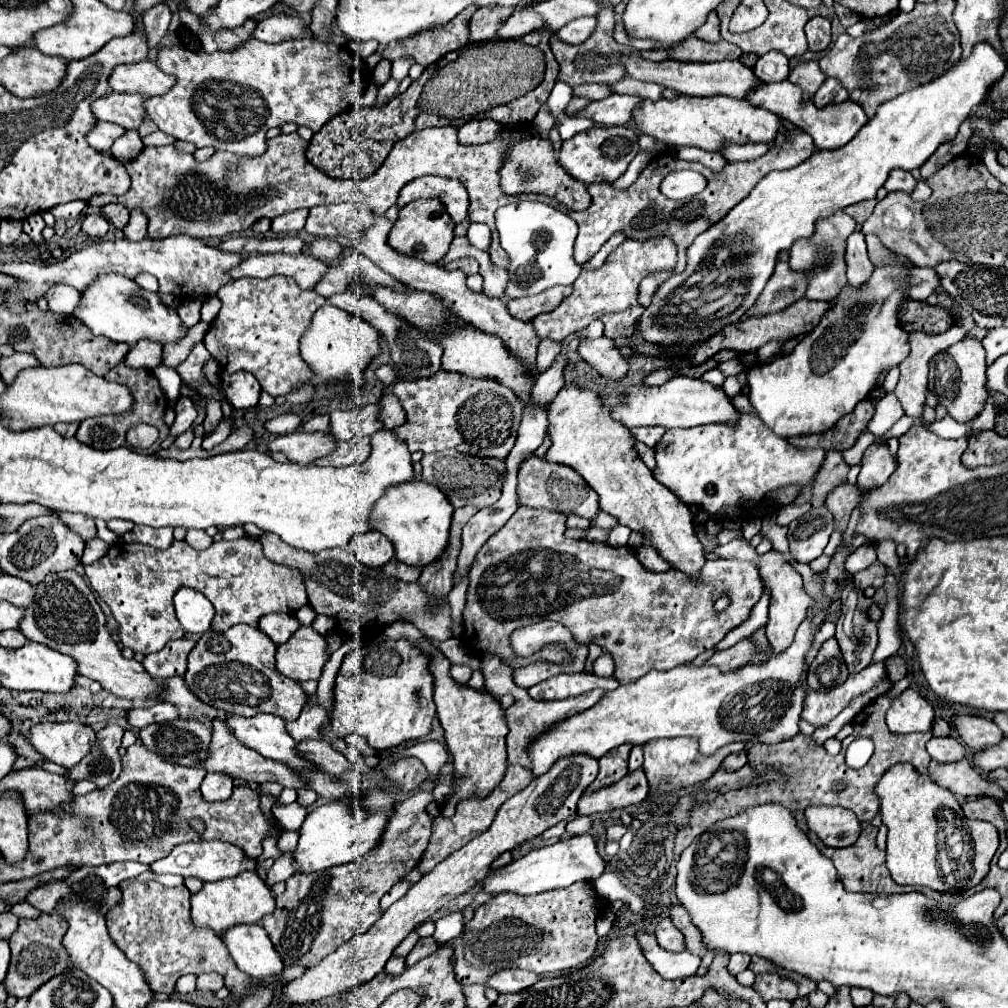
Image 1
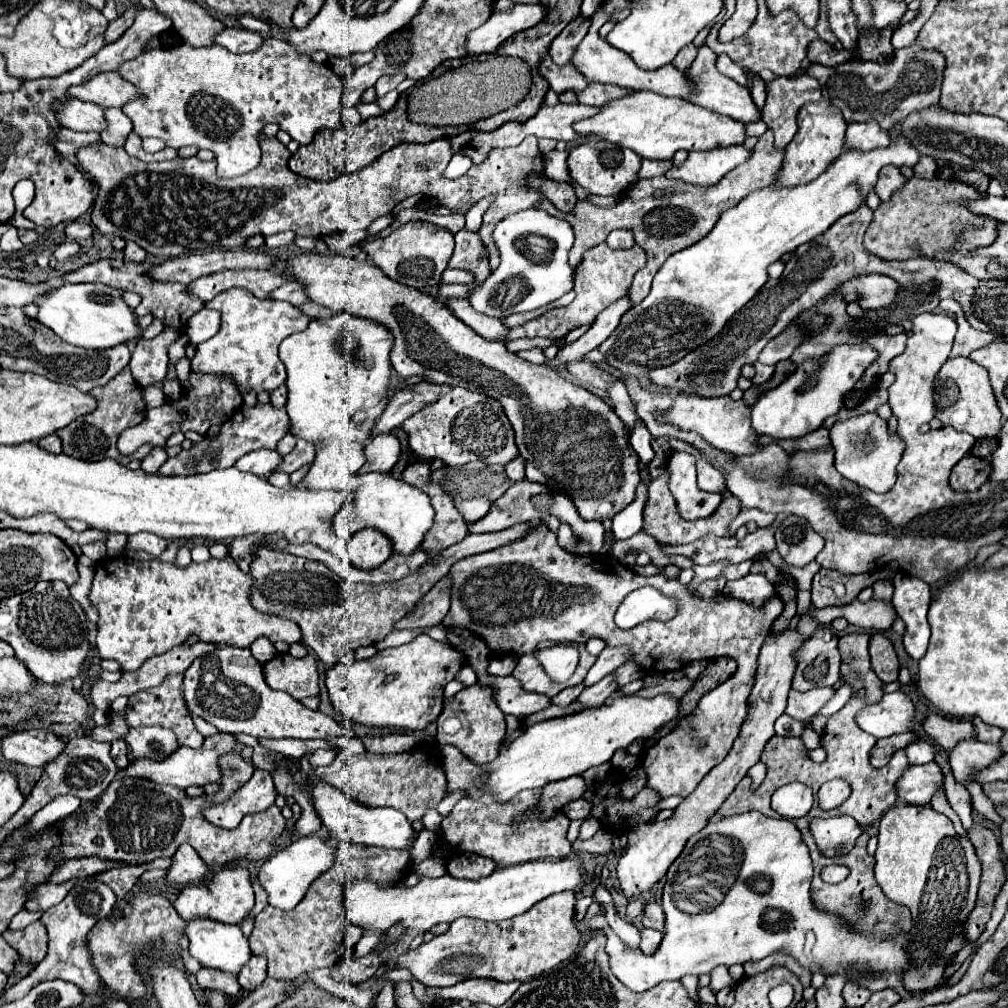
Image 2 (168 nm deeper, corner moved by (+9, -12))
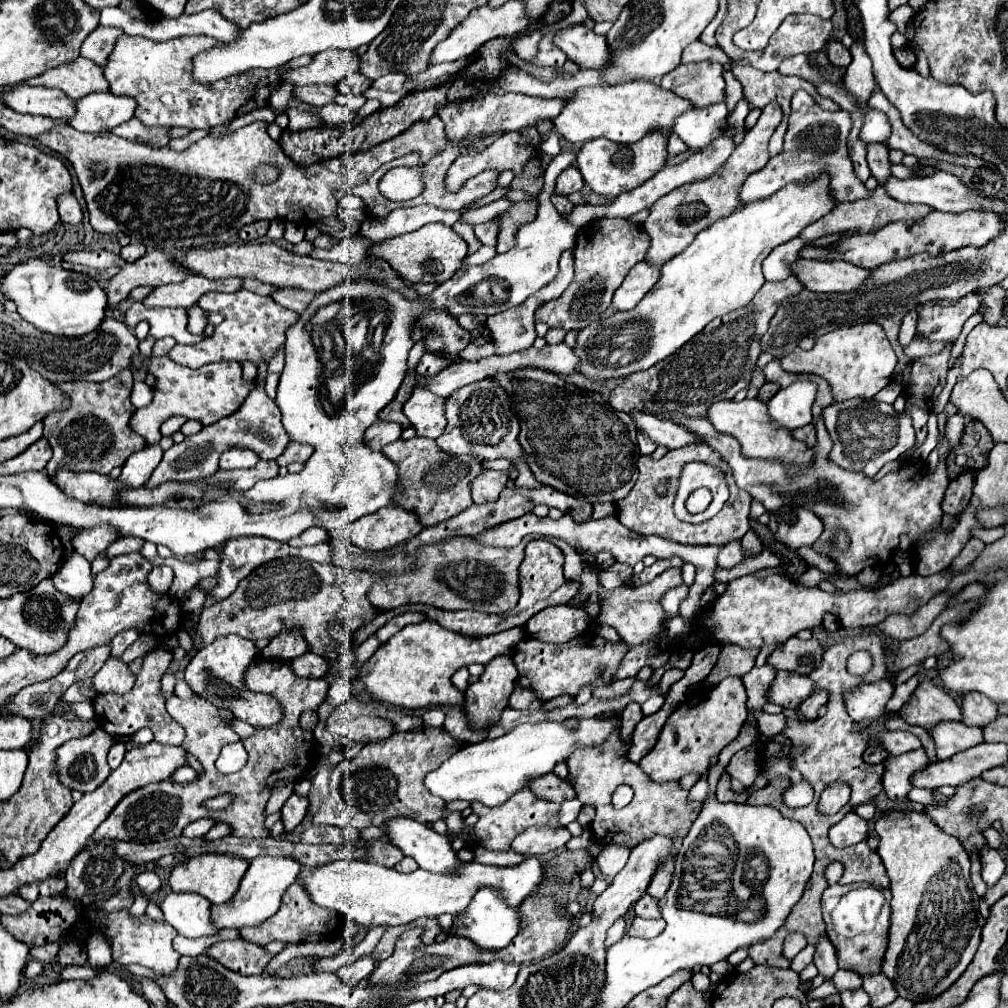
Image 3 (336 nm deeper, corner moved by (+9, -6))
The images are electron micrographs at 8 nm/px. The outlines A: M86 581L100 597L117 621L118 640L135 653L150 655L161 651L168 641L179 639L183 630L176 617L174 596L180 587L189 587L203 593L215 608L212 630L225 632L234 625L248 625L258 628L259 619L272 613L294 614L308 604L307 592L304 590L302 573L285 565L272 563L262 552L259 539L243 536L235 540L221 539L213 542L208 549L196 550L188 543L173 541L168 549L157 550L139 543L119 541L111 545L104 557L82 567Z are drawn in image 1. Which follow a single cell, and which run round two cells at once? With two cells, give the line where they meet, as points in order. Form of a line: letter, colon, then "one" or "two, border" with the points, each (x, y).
A: one

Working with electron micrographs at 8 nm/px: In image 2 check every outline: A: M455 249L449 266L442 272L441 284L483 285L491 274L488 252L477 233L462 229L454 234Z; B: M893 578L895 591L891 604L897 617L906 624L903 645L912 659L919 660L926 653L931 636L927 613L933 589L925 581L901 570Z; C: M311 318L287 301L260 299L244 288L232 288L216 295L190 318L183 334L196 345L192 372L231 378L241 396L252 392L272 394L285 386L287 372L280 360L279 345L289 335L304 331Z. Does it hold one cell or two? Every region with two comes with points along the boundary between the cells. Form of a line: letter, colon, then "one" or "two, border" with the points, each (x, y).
A: two, border (449, 266), (471, 272), (473, 274), (473, 285)
B: one
C: two, border (205, 305), (219, 313), (219, 326), (211, 337), (197, 346)

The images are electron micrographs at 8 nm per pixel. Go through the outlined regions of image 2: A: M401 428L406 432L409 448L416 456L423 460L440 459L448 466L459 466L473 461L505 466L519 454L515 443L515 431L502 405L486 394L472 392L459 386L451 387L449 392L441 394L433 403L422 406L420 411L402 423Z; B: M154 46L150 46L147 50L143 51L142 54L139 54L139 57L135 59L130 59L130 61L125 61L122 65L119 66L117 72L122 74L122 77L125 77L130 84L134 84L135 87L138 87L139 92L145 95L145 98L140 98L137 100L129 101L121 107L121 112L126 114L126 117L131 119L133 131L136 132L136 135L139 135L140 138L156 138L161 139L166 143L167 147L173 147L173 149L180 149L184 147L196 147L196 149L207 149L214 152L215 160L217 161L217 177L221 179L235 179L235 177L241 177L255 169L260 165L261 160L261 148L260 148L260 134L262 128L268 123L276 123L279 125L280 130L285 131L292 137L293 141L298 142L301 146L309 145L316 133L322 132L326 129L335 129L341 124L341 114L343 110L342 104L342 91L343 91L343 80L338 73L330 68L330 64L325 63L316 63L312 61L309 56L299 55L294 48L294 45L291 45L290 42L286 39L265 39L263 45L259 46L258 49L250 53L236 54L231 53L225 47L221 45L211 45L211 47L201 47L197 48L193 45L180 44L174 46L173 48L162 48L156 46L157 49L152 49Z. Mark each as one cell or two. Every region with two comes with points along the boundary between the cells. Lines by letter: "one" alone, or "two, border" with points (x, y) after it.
A: one
B: one

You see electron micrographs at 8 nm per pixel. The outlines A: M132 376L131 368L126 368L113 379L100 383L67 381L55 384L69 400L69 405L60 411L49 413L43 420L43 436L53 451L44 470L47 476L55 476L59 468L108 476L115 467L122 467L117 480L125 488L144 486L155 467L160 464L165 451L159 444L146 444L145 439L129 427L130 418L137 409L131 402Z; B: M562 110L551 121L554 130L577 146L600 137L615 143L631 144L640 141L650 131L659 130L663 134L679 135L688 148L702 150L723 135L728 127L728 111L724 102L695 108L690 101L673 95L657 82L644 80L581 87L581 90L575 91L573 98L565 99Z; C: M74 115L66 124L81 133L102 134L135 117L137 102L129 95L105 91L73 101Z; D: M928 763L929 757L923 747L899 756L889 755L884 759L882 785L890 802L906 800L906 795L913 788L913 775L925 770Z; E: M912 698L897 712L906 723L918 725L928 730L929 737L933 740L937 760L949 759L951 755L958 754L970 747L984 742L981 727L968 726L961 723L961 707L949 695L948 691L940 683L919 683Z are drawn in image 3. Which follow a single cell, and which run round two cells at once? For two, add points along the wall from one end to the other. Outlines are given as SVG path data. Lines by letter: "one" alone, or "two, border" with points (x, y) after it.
A: two, border (147, 444), (134, 452), (122, 466)
B: two, border (694, 108), (684, 110), (673, 121), (673, 133)
C: one
D: one
E: two, border (959, 721), (941, 721), (928, 730)

